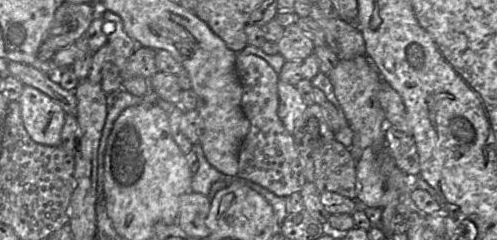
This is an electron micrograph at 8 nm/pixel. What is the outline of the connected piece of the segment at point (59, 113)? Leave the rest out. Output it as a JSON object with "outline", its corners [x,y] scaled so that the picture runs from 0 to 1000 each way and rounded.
{"outline":[[[50,354],[34,417],[48,529],[76,600],[119,608],[133,471],[101,400],[78,371]]]}

